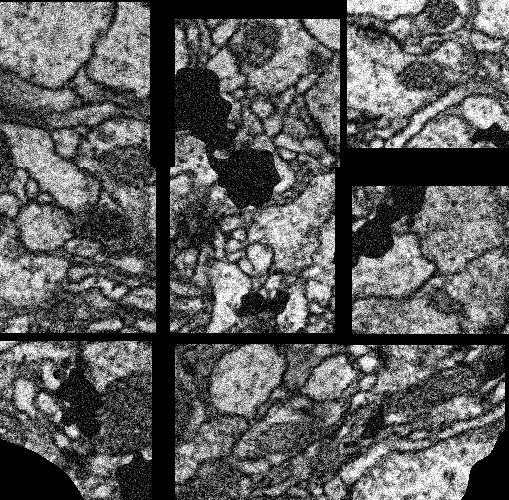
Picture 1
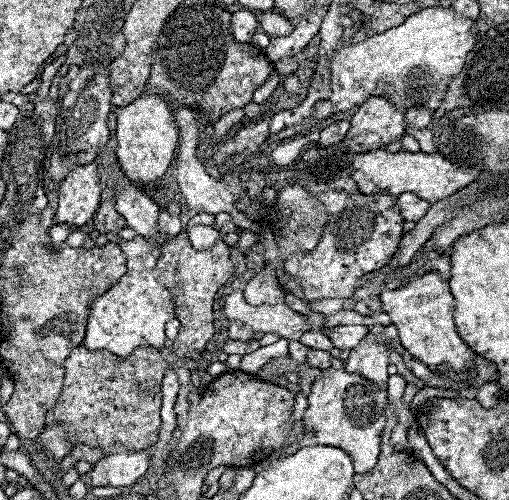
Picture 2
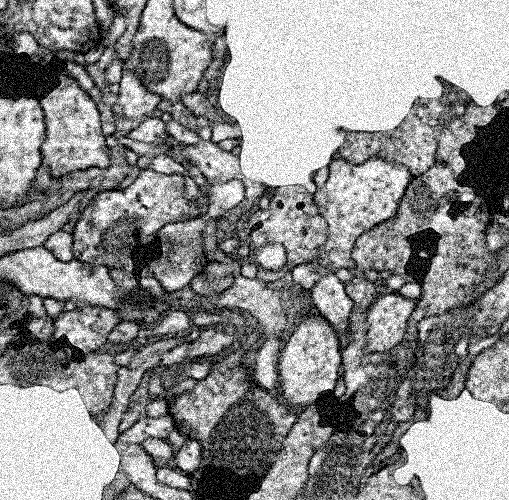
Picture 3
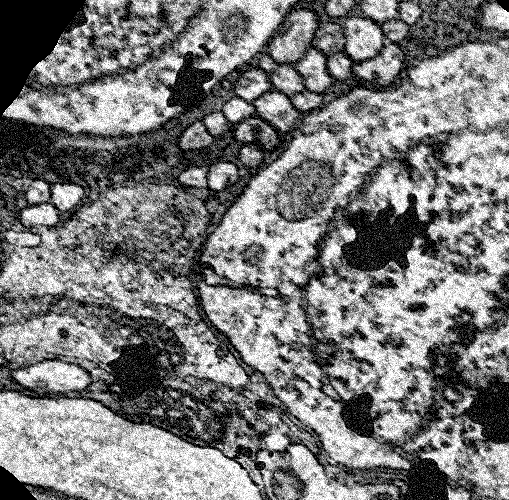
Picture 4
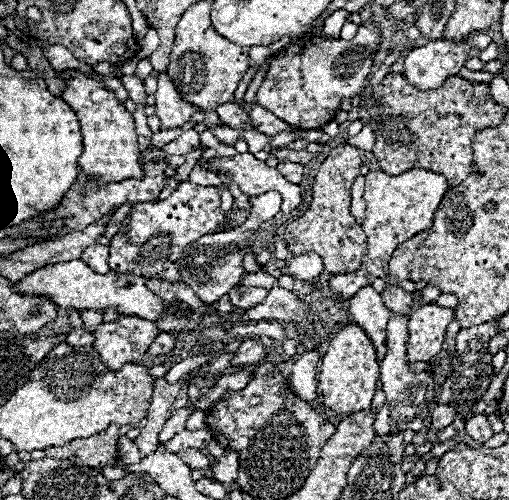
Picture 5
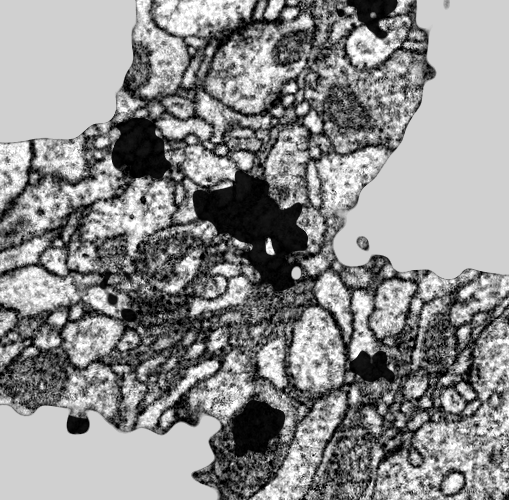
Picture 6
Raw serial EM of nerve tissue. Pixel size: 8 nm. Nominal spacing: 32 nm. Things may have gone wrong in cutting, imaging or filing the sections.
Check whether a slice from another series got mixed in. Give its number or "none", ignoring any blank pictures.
4

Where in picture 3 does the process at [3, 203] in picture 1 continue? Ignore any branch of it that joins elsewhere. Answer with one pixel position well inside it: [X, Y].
[41, 328]

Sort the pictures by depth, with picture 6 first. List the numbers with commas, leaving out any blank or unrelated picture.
6, 5, 3, 2, 1

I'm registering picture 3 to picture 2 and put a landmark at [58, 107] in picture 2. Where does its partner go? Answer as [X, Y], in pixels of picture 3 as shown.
[388, 413]

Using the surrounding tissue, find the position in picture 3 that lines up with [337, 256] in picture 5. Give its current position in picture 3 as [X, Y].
[300, 245]

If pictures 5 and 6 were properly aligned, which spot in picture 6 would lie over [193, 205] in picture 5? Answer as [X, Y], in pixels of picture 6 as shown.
[147, 200]

